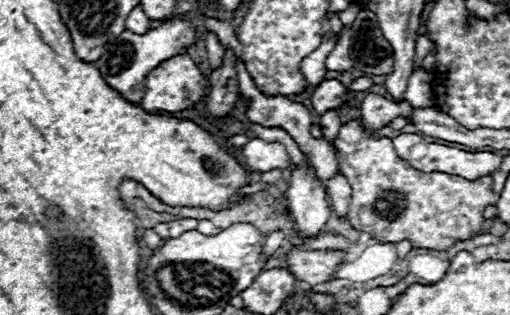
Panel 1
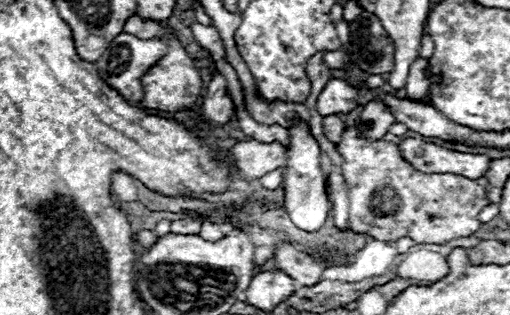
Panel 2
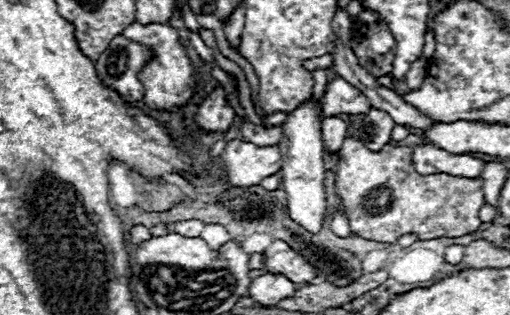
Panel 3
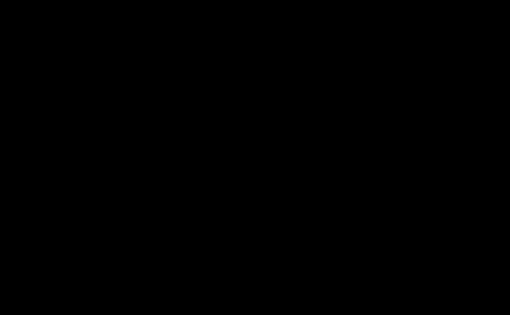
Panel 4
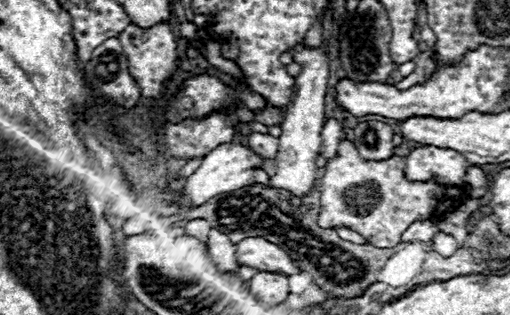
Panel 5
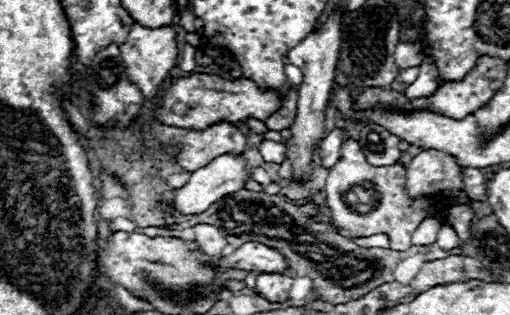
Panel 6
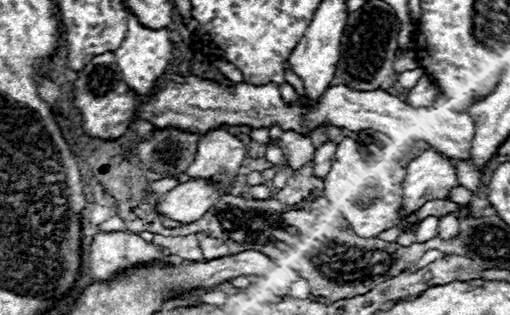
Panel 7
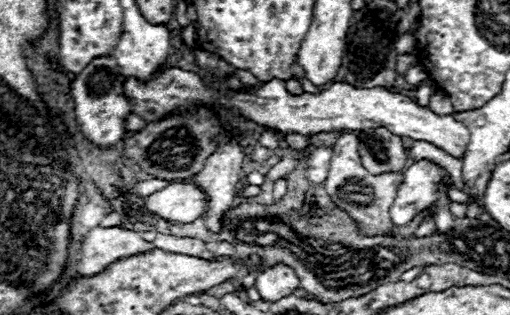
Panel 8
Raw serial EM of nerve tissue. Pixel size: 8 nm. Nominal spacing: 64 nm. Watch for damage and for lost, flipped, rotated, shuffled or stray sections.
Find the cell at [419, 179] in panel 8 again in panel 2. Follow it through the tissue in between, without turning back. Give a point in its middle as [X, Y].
[431, 159]

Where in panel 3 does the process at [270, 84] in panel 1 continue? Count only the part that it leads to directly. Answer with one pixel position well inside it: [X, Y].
[288, 19]

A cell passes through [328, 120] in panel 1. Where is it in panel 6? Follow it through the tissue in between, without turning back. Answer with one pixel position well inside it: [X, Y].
[329, 151]

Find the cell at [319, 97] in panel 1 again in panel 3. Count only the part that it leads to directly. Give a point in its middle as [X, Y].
[341, 97]

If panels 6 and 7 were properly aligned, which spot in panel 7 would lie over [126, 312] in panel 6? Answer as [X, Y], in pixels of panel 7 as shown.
[124, 314]

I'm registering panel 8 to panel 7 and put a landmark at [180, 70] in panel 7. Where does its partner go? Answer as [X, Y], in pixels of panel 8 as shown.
[182, 67]

